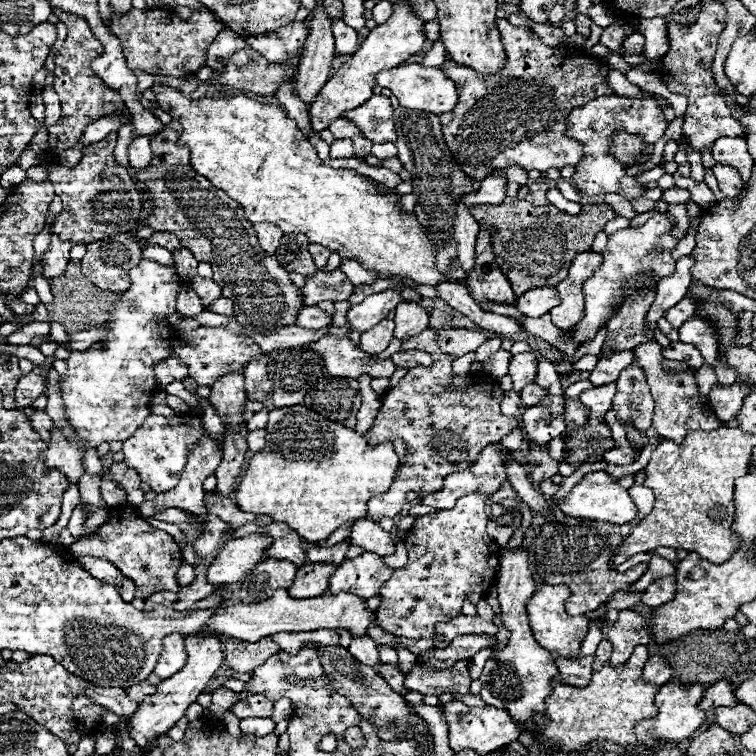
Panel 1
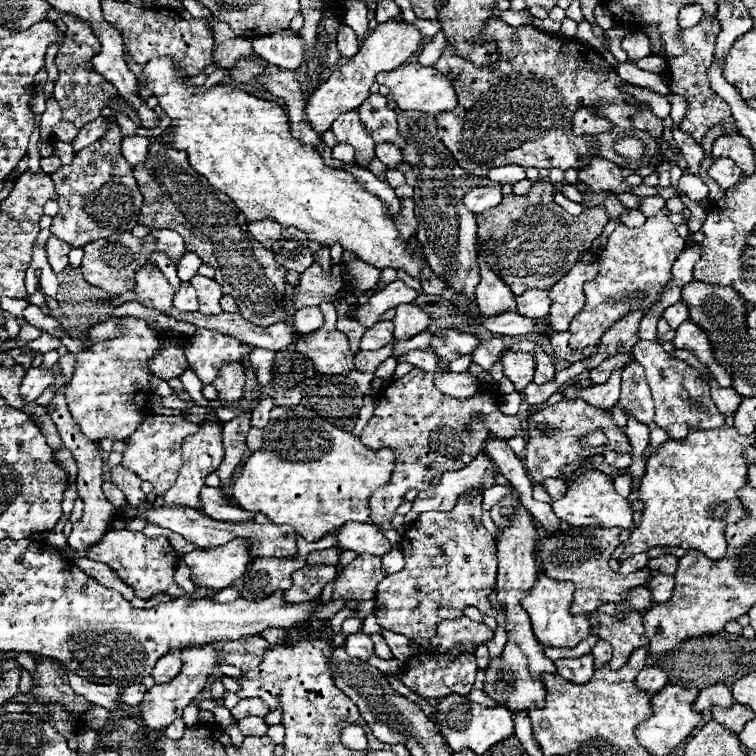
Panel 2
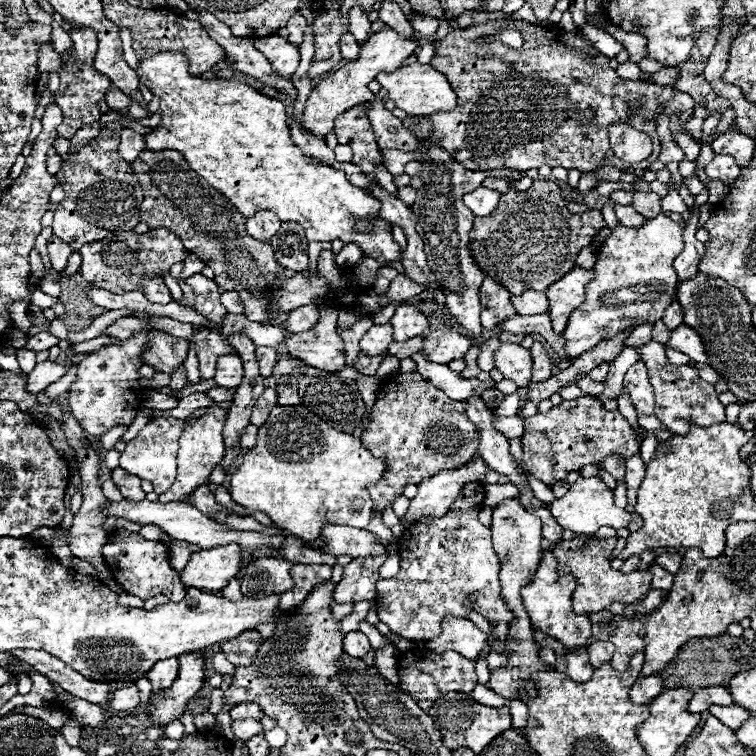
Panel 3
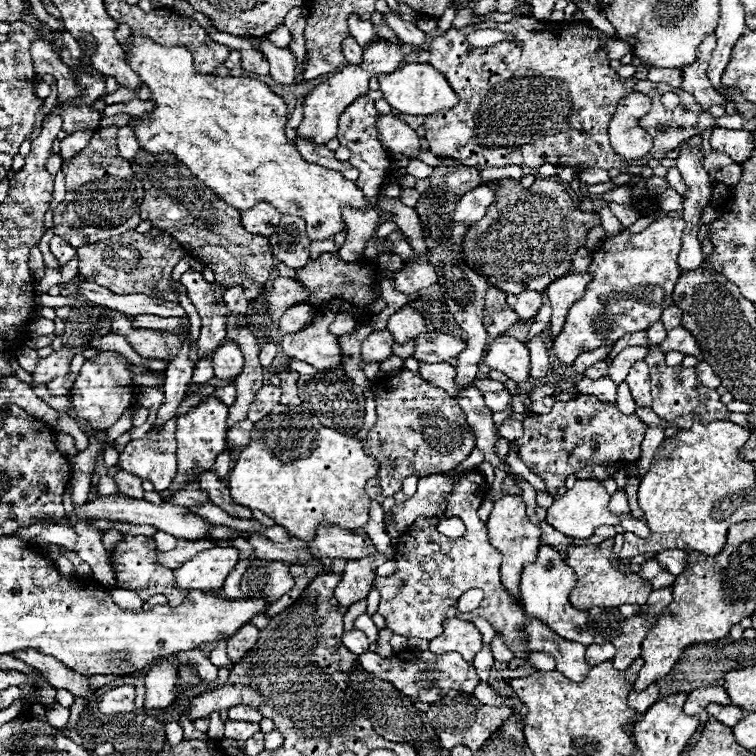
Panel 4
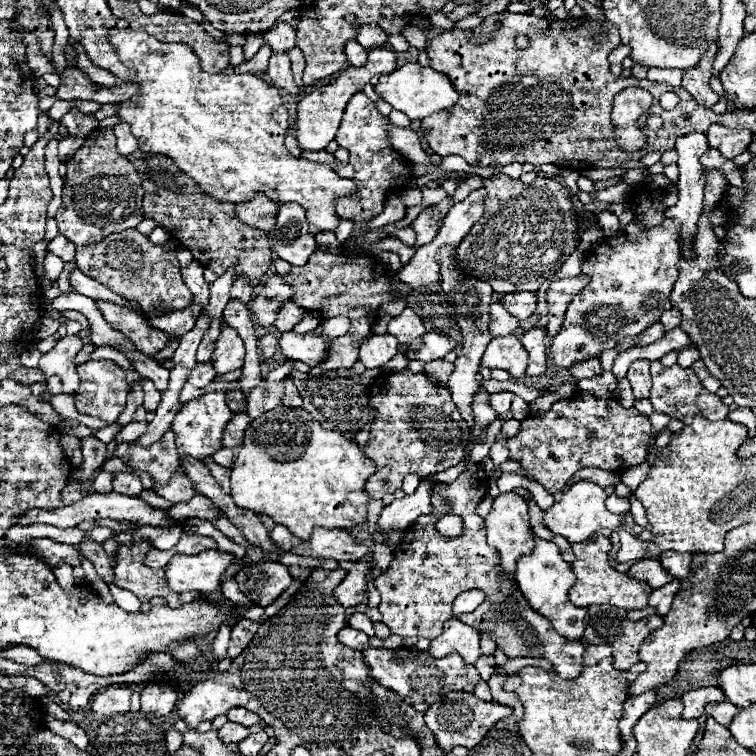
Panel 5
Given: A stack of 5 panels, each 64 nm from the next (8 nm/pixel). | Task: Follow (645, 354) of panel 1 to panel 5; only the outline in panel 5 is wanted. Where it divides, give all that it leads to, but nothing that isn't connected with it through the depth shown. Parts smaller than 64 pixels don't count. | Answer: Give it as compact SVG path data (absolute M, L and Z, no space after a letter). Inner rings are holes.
M652 362L652 390L650 390L650 400L656 412L664 412L672 418L682 420L684 424L692 424L692 418L696 412L702 412L708 420L724 420L726 414L730 412L726 404L722 404L722 398L714 392L708 392L698 376L690 368L680 368L678 364L672 368L662 366L660 362Z

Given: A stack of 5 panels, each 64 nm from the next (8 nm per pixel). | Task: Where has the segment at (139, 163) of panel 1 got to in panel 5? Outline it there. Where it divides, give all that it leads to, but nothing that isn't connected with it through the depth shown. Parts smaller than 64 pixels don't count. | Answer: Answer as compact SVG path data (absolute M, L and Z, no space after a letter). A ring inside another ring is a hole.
M120 122L114 126L114 134L116 134L116 140L118 140L118 152L128 156L132 152L138 150L138 140L132 136L130 132L130 124L126 122Z

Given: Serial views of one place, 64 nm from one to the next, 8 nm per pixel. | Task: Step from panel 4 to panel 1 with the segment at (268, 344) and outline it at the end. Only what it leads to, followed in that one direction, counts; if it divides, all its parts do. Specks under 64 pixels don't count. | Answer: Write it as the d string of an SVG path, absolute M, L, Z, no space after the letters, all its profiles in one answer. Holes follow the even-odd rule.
M260 354L258 360L252 360L244 368L248 400L260 400L260 402L264 402L268 398L268 392L272 390L272 382L268 378L266 366L270 364L270 360L272 360L270 354Z

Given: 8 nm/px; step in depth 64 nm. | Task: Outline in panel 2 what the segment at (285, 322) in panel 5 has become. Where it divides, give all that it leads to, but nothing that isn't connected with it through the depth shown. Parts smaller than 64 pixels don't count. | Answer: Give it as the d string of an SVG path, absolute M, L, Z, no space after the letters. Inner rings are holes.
M300 308L300 310L296 310L294 316L292 316L292 326L294 326L300 334L314 332L316 328L320 328L320 324L324 324L324 318L322 318L320 308Z

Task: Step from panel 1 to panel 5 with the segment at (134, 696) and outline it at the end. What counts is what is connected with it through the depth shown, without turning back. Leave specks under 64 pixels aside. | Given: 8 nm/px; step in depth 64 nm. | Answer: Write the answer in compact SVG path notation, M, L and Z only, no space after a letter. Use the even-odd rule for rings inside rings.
M106 688L92 698L92 712L96 716L114 716L130 710L130 688Z

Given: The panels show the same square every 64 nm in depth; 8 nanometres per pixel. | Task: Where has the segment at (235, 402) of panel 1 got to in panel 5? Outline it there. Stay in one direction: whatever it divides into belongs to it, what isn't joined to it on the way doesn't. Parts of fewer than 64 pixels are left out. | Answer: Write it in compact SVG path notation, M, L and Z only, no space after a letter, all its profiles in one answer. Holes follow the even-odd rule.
M224 320L220 326L220 338L216 340L212 364L218 372L218 376L228 374L236 368L242 368L242 364L244 364L244 342L238 336L238 332L234 328L230 328Z

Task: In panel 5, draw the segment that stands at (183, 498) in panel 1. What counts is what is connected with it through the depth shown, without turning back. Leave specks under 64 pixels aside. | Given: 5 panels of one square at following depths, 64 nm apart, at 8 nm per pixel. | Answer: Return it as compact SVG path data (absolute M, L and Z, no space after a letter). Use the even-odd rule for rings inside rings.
M218 390L218 392L208 392L200 398L194 398L190 402L186 402L186 406L182 406L172 422L172 430L176 434L176 446L178 452L184 456L194 456L194 458L208 458L212 456L222 444L222 430L226 426L226 422L230 420L230 408L226 404L226 392Z

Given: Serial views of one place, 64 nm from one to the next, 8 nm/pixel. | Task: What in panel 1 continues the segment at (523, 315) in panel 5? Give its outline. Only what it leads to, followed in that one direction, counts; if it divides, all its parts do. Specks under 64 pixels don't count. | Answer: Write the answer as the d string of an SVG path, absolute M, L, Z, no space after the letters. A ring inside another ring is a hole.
M554 286L532 288L516 300L516 308L528 318L540 318L548 314L556 304L558 304L558 296L556 296Z

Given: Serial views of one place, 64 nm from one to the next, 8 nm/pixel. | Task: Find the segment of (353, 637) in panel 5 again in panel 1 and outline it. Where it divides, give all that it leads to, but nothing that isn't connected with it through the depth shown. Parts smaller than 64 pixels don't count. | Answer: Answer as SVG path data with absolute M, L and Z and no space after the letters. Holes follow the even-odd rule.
M356 636L356 638L352 638L352 642L348 646L348 652L356 660L360 660L362 664L374 666L378 662L378 648L376 648L376 642L370 636Z

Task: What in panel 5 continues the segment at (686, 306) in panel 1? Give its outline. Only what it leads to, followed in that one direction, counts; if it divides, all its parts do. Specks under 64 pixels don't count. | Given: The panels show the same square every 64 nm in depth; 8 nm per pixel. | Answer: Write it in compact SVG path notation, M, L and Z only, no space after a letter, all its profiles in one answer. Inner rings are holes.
M672 308L670 312L664 312L664 316L662 316L660 322L664 324L666 330L672 330L672 328L680 326L680 310L678 308Z

